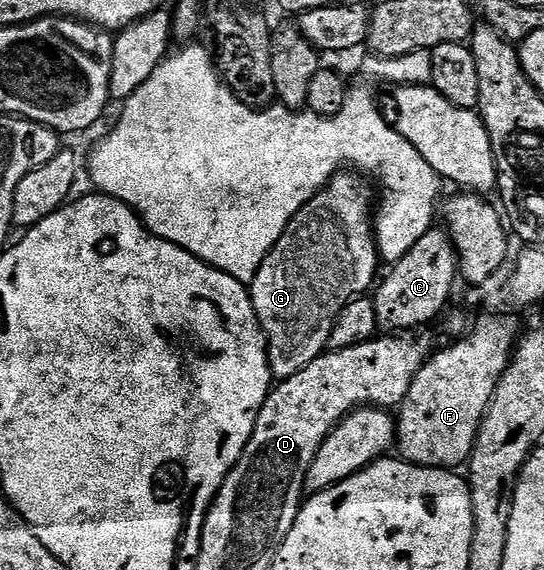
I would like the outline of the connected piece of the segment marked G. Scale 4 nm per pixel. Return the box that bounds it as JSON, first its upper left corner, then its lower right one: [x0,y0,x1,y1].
[251,169,379,380]

